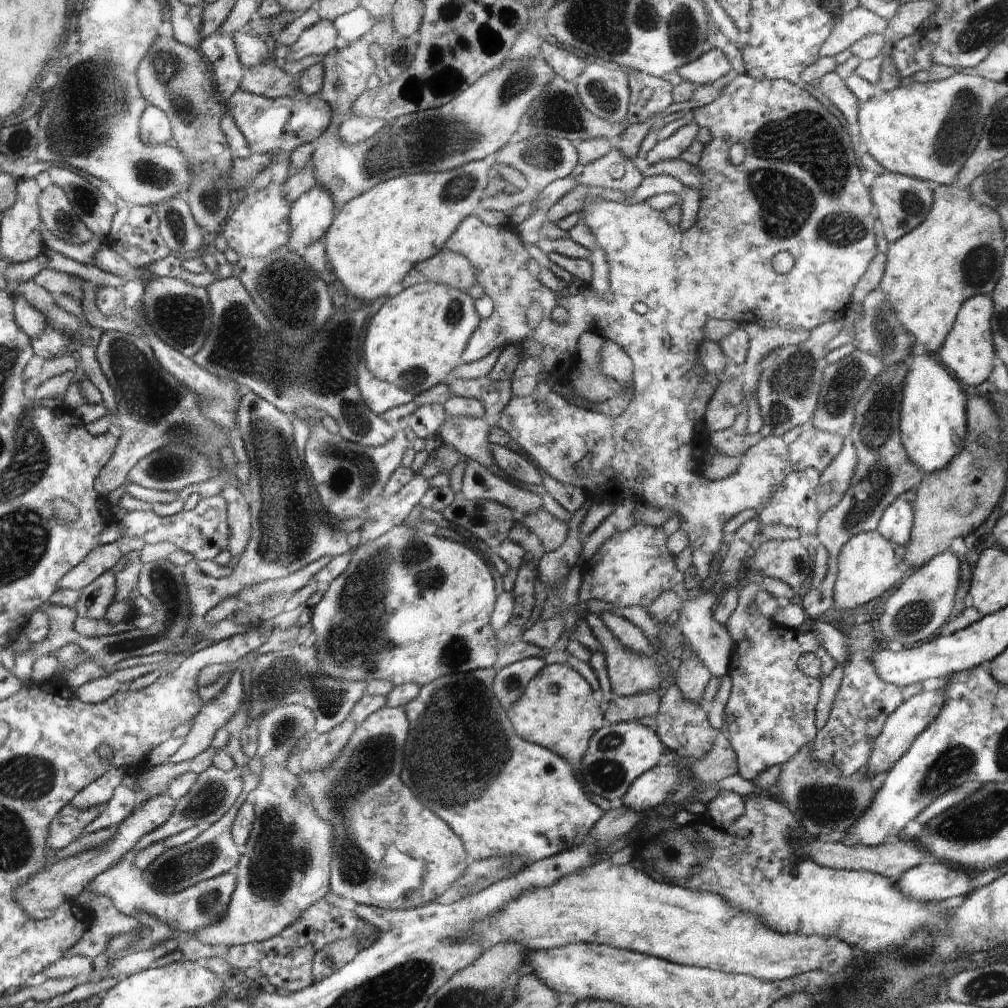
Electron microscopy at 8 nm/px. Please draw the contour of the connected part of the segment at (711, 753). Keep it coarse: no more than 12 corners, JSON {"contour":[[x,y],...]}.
{"contour":[[719,733],[704,758],[692,759],[698,782],[736,775],[736,754]]}

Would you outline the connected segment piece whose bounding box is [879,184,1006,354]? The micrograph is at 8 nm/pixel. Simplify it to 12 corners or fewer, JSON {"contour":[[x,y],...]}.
{"contour":[[938,185],[889,244],[879,285],[914,354],[937,354],[962,304],[994,290],[998,212]]}

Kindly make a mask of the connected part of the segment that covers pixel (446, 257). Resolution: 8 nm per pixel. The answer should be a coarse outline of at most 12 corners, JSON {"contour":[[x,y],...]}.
{"contour":[[446,247],[417,264],[400,288],[440,282],[467,291],[476,282],[471,260]]}

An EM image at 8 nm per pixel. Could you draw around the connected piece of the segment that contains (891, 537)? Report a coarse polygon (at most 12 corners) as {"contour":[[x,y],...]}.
{"contour":[[896,498],[877,532],[906,546],[912,533],[911,502]]}

